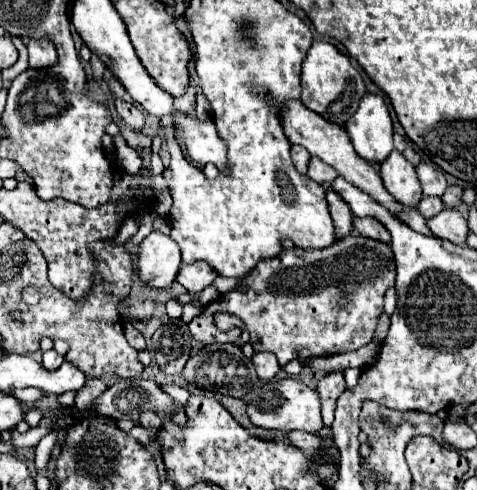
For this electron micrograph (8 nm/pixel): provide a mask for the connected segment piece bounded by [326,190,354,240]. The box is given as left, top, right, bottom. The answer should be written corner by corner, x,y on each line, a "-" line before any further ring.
332,190
326,192
326,198
328,198
328,208
330,208
330,216
334,220
334,236
336,240
342,240
344,236
348,236
352,232
352,210
348,208
348,204

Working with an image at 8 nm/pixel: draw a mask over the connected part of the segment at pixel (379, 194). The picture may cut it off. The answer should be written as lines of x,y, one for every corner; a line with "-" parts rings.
292,100
292,102
286,104
282,110
284,110
284,112
280,112
280,114
282,114
282,126
284,126
284,134
288,136
290,144
300,144
300,146
304,146
312,156
320,156
320,158
322,158
326,164
330,164
342,178
346,178
348,182
352,182
356,188
360,188
362,192
366,192
368,196
372,196
380,206
384,206
388,212
392,212
392,216
398,218
398,214
400,214
402,210
406,210
404,204
400,204
398,200
394,200
394,198
386,192
386,188
384,188
384,184
382,184
382,180
380,180
380,174
372,168
372,164
366,162
364,158
360,158
360,156
354,152
352,142
350,142
350,138
348,138
348,134
346,134
344,128
340,128
338,124
332,124
332,122
324,120
322,116
318,116
316,112
308,110
300,100

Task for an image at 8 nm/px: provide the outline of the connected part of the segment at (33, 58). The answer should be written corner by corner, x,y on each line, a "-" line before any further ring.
46,38
30,40
28,52
30,52
30,66
32,68
44,68
44,66
50,66
56,62
56,48

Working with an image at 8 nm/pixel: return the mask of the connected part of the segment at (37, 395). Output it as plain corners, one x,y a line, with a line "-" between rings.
22,388
22,390
18,390
18,392
10,392
12,396
16,396
18,400
22,400
22,402
26,402
26,404
34,404
34,402
38,402
38,400
42,400
46,394
44,392
40,392
38,388

